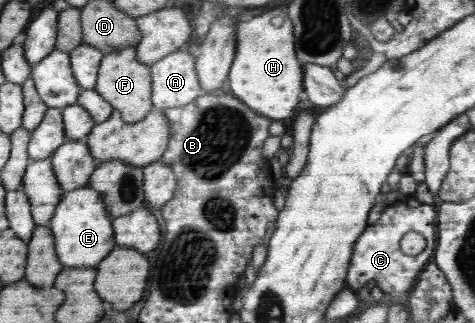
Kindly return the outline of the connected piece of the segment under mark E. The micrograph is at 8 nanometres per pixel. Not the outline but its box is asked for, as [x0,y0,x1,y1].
[49,185,117,267]

